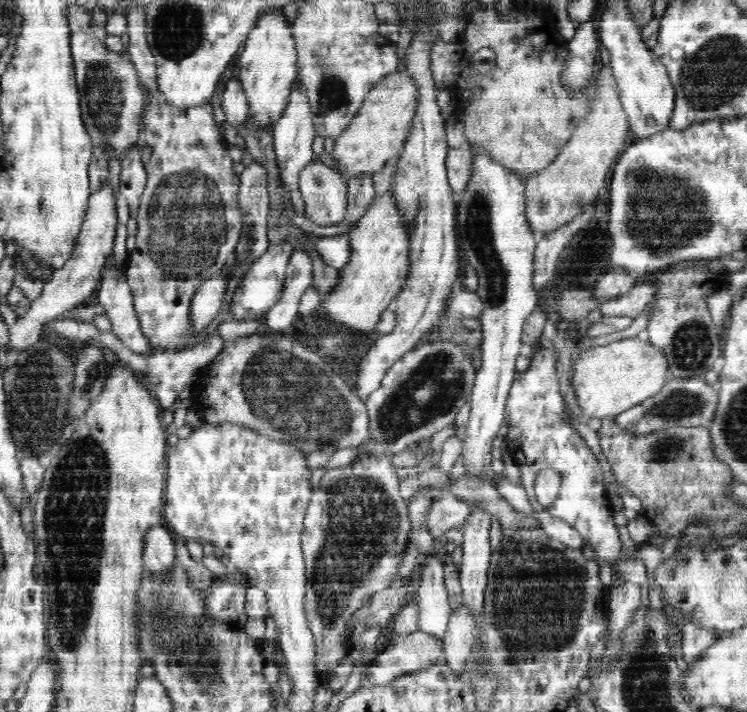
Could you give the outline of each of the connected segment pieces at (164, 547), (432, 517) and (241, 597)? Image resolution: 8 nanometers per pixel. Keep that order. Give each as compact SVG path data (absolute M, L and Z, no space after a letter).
M167 526L154 527L146 534L143 566L154 575L165 573L175 562L174 535Z
M445 492L440 500L434 500L426 514L426 527L430 535L442 536L450 528L458 528L463 532L468 524L469 502L465 502L453 494Z
M230 571L227 575L218 578L212 586L205 589L204 603L209 618L214 623L241 630L248 619L245 612L246 590L250 587L248 578L240 571Z

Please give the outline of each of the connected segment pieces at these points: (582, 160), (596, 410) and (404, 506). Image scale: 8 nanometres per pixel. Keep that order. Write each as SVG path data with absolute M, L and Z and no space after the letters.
M602 66L599 74L598 92L596 98L590 102L590 112L584 116L579 128L571 135L569 141L563 146L558 156L544 167L544 170L537 171L524 179L525 216L528 219L529 230L540 230L550 232L568 224L576 218L590 203L593 203L598 196L598 190L606 184L606 174L614 166L617 159L627 146L627 141L633 139L631 127L629 126L628 115L620 102L619 90L615 76L610 67Z
M635 338L616 340L608 346L589 348L574 364L574 388L584 410L583 418L605 419L658 395L670 379L669 366L661 351L648 341Z
M368 455L364 460L330 470L318 487L313 488L309 499L301 540L307 578L304 611L309 632L316 643L315 668L319 682L328 682L334 668L350 652L350 620L368 605L372 594L392 587L406 554L411 531L409 503L400 494L400 480L392 459L390 455Z

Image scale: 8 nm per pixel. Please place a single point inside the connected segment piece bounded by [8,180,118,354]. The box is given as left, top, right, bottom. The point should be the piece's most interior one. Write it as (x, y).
(66, 288)

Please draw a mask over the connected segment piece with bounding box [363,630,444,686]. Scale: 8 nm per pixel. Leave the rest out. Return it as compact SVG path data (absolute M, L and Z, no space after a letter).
M420 630L409 635L396 635L369 664L363 676L370 679L372 686L384 686L398 676L432 668L442 662L443 657L442 640L435 640Z

